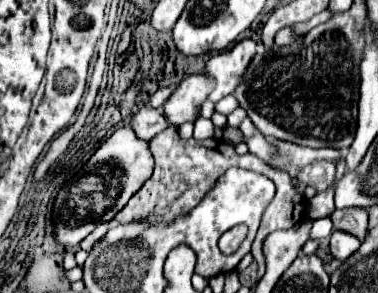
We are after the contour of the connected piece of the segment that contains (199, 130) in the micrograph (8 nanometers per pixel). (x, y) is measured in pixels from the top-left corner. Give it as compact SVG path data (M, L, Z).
M198 118L194 122L194 138L204 140L204 138L212 138L212 136L214 136L214 124L206 118Z

